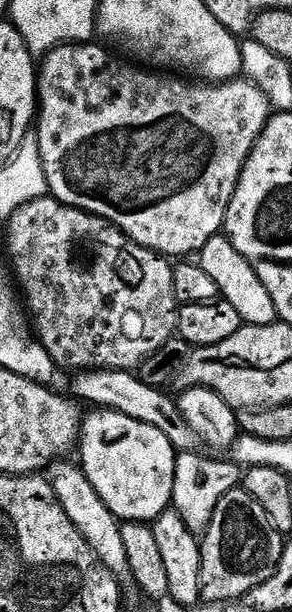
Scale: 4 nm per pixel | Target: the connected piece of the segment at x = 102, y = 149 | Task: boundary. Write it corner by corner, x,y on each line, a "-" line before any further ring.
64,43
62,47
54,47
42,56
41,66
37,71
37,138
39,157
47,178
50,198
61,201
67,207
76,207
87,211
90,215
108,219
114,227
126,233
134,243
148,247
150,251
158,251
164,257
194,256
205,245
205,241
209,241
224,230
227,202
233,197
235,187
239,183
239,175
243,172
247,158
255,148
259,134
273,114
271,100
258,83
250,82
243,77
236,77
230,81
188,81
186,78
172,77
167,73
152,73
130,62
118,63
106,51
108,50
106,46
103,46
104,48
91,46
95,45

